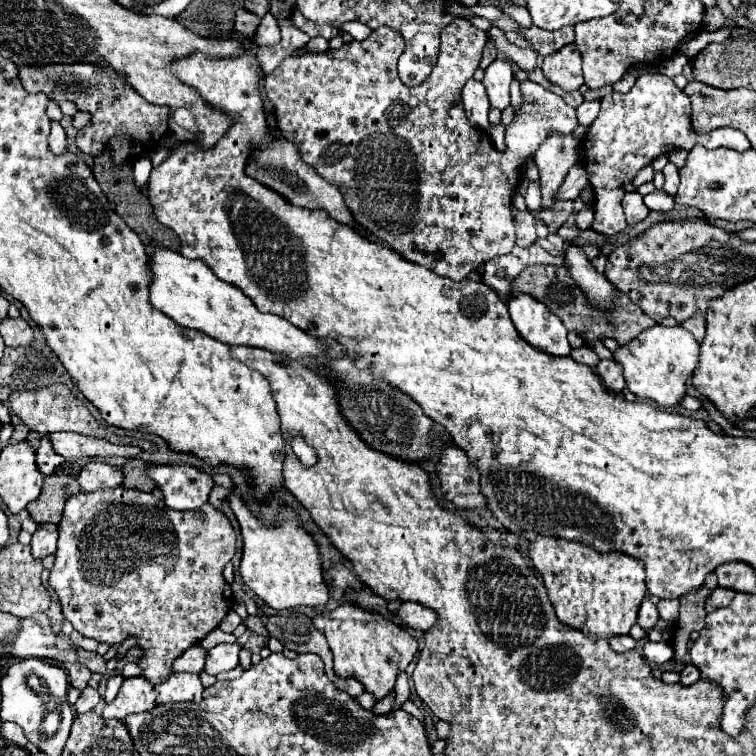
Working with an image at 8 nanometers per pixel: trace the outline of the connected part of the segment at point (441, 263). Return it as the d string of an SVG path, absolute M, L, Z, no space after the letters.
M456 18L440 34L440 54L438 54L438 62L436 62L432 74L420 86L414 86L414 88L404 86L402 80L398 78L396 62L398 62L400 54L404 52L404 40L402 40L402 34L398 30L390 28L390 26L376 28L376 30L372 30L372 34L366 40L362 40L362 42L352 40L350 44L344 44L340 50L326 50L326 52L320 52L320 54L304 52L304 54L288 56L288 58L282 60L282 66L278 66L272 74L268 74L264 78L264 92L266 92L268 102L274 108L278 132L298 148L302 160L306 164L310 164L316 170L316 174L320 174L330 184L338 186L338 190L342 192L344 202L350 208L356 224L362 226L364 232L372 234L378 242L386 242L388 246L392 246L392 250L396 250L406 260L416 262L416 264L432 270L432 272L446 276L446 278L452 278L452 280L464 280L480 264L488 262L494 256L504 256L514 248L516 234L514 234L514 218L512 218L512 196L518 188L518 174L522 172L522 166L526 164L526 160L530 160L534 156L534 152L540 148L540 144L542 144L542 140L546 140L546 136L550 136L552 132L570 134L572 130L578 128L578 116L576 116L576 110L572 106L568 106L558 94L542 88L540 84L536 84L532 80L524 80L524 82L520 82L522 106L520 106L520 110L516 110L514 120L506 126L506 150L504 152L496 150L490 136L486 132L482 132L480 128L474 128L466 120L462 100L460 100L460 92L462 92L466 80L470 80L474 70L478 68L486 40L488 40L488 36L486 36L484 30L478 30L476 26L472 26L464 18Z

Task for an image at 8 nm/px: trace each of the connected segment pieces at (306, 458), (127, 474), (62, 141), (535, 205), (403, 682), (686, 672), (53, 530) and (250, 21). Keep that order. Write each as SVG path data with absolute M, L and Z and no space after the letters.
M300 438L292 440L292 450L300 458L300 462L306 466L312 466L316 462L316 452L308 444L304 444L304 440L300 440Z
M130 458L128 466L122 470L124 472L122 486L136 488L136 490L142 490L142 492L150 492L152 488L156 488L156 484L144 472L144 464L146 462L142 458Z
M52 122L50 124L50 138L48 138L48 142L50 142L50 150L54 152L54 154L60 154L64 148L66 148L66 132L64 132L64 128L60 126L60 122Z
M530 182L528 192L526 192L524 198L526 198L526 206L528 206L528 210L534 214L534 218L538 218L538 214L540 214L540 190L538 190L538 184Z
M401 672L396 680L396 702L392 706L392 710L398 710L402 702L406 702L410 698L410 685L406 672Z
M686 664L684 670L680 672L680 684L684 684L684 686L694 684L698 678L700 678L700 672L698 672L698 668L694 668L694 664Z
M40 524L38 530L32 534L32 554L34 558L44 558L56 550L58 542L58 526L56 524Z
M238 10L238 12L236 12L234 30L240 32L242 36L254 38L254 34L256 34L256 30L258 30L258 24L260 24L260 18L254 16L252 12L248 12L248 10Z

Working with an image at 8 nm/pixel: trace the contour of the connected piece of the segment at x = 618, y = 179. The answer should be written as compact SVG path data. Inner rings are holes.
M648 72L638 76L636 84L630 92L612 92L602 98L602 108L598 118L592 122L586 138L586 160L590 172L590 184L596 194L594 202L594 224L592 228L612 236L626 228L626 218L622 212L622 184L632 182L636 172L652 164L660 154L668 154L672 150L692 150L694 144L702 144L706 148L732 148L736 152L746 152L752 148L750 140L738 132L736 128L718 128L708 134L696 134L690 122L690 98L664 74Z

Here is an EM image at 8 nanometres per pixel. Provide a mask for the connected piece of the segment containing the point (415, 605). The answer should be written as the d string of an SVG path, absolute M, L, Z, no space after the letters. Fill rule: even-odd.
M404 602L398 610L398 618L402 626L410 626L426 632L438 622L438 612L420 602Z

